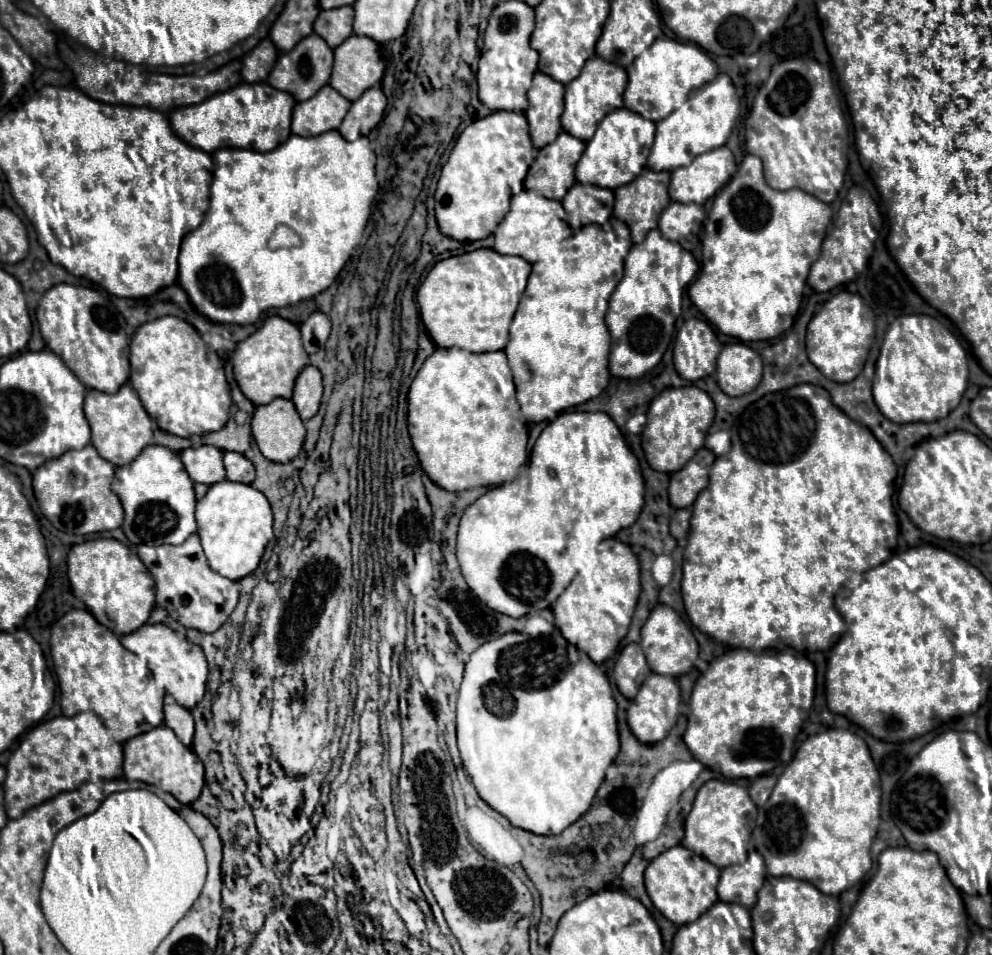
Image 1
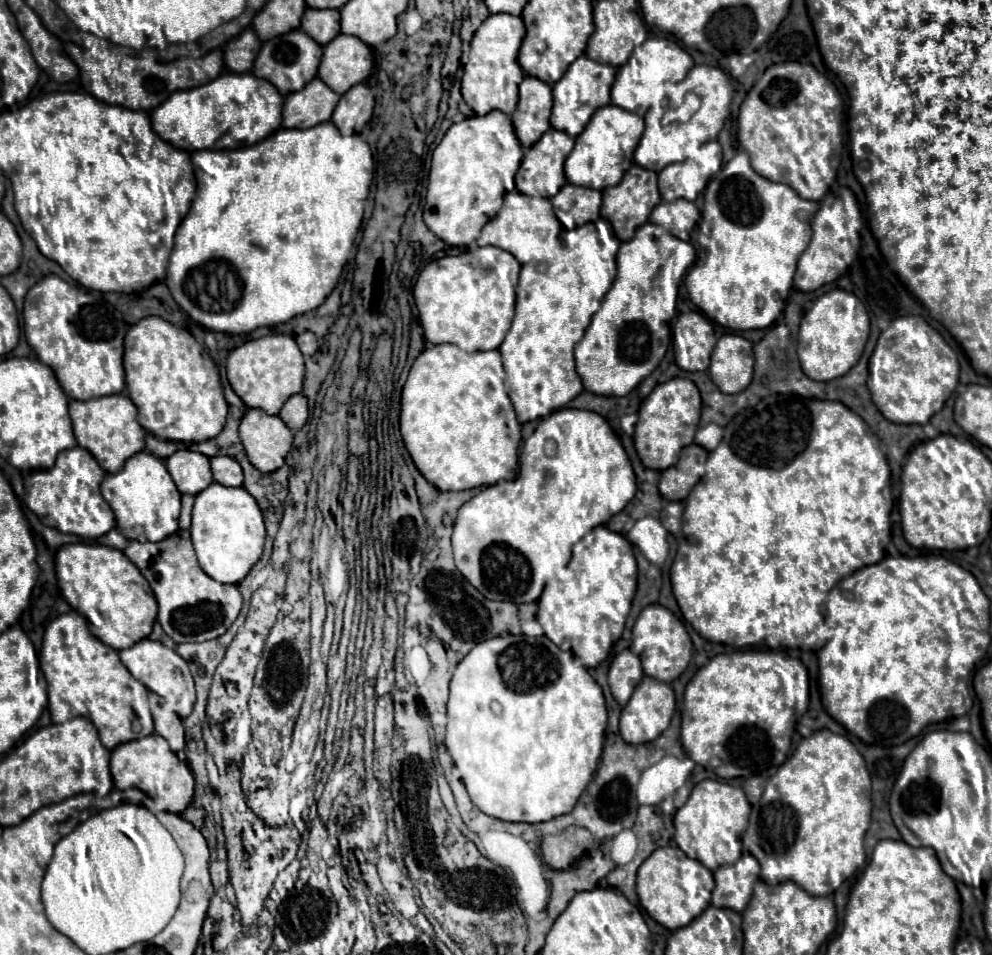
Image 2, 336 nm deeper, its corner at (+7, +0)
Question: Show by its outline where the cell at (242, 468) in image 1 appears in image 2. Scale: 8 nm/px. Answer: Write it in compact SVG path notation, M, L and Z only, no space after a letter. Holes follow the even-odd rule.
M217 456L211 458L211 470L215 482L223 486L241 486L243 484L243 470L239 462L231 456Z

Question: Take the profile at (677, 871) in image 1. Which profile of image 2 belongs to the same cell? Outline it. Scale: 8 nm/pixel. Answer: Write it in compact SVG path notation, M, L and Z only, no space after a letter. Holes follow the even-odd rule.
M677 846L657 848L637 870L637 896L647 914L669 930L687 926L711 902L713 874L701 862L687 858Z

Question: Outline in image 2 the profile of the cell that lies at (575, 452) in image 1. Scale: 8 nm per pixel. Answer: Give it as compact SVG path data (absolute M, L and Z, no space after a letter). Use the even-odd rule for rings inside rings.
M563 408L563 410L557 410L557 412L553 412L551 416L547 416L547 418L543 418L541 422L539 422L539 426L535 428L535 432L527 438L520 449L519 453L519 463L517 458L517 472L515 472L515 476L513 478L505 478L505 480L499 480L497 484L491 484L491 486L477 486L477 487L485 487L477 496L473 496L465 506L461 506L461 510L459 510L459 514L457 514L457 526L455 526L455 530L453 530L453 554L455 554L455 564L457 564L457 570L469 580L469 584L471 586L475 586L487 600L505 600L505 602L515 602L515 604L523 604L523 602L537 602L539 600L539 596L541 596L541 592L543 592L543 588L545 588L545 584L547 584L547 580L559 570L559 568L563 568L563 566L567 566L567 562L571 560L571 548L573 548L573 544L577 544L589 530L593 530L595 526L601 526L601 524L607 524L609 522L609 518L613 518L615 514L619 514L625 506L627 506L627 502L635 496L635 474L633 474L633 468L631 468L631 462L629 462L629 458L627 458L627 454L625 454L625 450L623 450L623 446L621 446L621 442L619 442L619 437L611 430L611 426L608 424L607 420L603 418L603 416L599 416L597 412L589 412L589 410L575 410L575 408Z

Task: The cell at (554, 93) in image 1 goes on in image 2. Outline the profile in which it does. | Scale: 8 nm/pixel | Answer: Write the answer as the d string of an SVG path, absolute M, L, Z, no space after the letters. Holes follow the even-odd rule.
M525 76L519 86L519 106L513 112L513 126L517 120L517 138L519 142L529 148L533 146L545 130L549 130L549 116L551 116L551 86L541 82L539 78Z

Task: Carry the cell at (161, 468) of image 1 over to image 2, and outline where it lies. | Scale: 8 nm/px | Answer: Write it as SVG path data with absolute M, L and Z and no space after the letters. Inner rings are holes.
M141 450L131 456L121 472L107 474L101 484L101 494L115 514L117 530L127 540L161 542L179 530L181 492L169 478L165 460L153 456L147 450Z

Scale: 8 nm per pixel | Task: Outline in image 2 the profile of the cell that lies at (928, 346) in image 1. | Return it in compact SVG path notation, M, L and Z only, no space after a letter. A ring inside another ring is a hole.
M901 316L895 318L887 330L881 332L879 344L869 360L869 380L867 388L873 396L875 406L881 414L895 424L927 424L933 414L937 414L945 400L955 392L959 384L959 362L951 346L943 340L943 336L933 330L921 316Z

